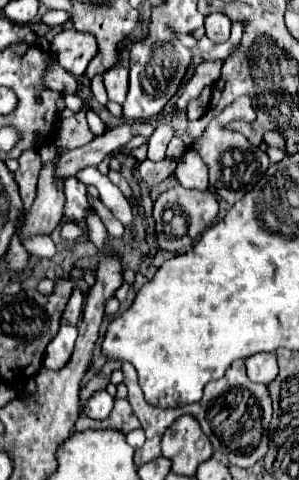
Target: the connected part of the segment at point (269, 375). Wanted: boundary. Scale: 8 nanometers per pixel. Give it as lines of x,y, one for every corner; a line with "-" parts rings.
256,353
246,359
246,369
248,369
250,381
268,385
278,375
276,355
274,353

